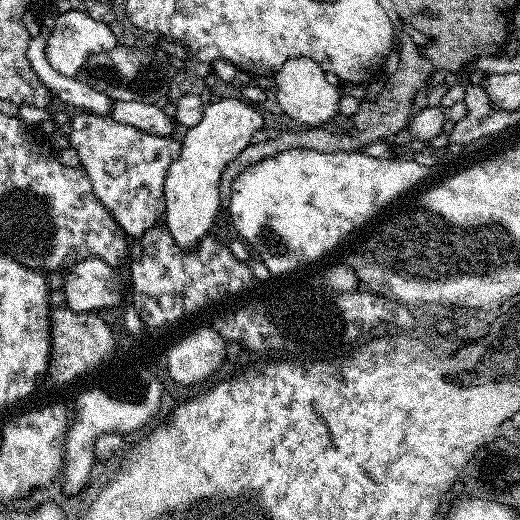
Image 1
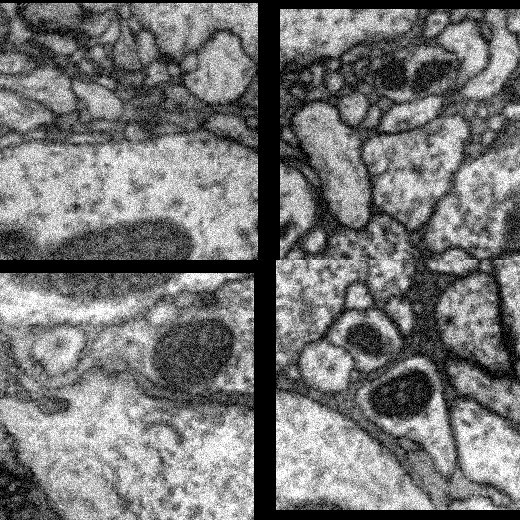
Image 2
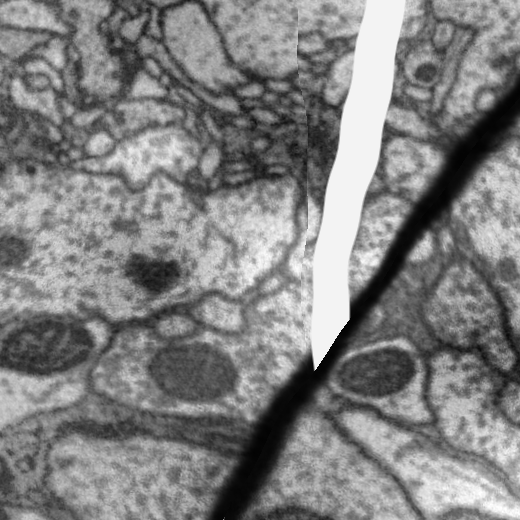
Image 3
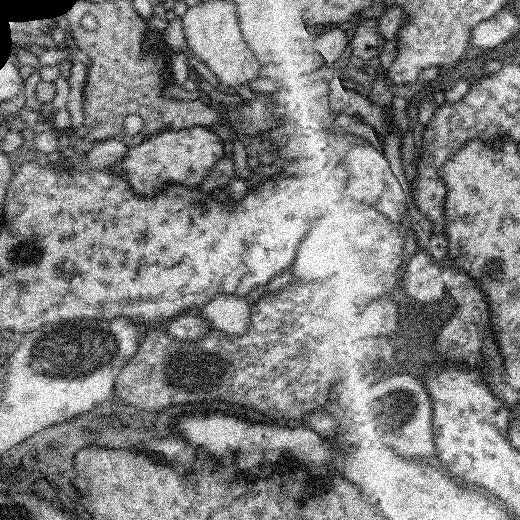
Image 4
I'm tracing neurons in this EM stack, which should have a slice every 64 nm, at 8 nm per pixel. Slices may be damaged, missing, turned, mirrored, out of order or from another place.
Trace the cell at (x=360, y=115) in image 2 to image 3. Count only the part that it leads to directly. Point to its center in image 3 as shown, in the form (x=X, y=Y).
(x=343, y=71)

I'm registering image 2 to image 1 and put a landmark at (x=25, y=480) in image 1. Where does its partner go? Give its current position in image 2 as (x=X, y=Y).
(x=498, y=490)

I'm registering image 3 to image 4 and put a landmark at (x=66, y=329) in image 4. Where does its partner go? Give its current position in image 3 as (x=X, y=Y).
(x=35, y=323)

